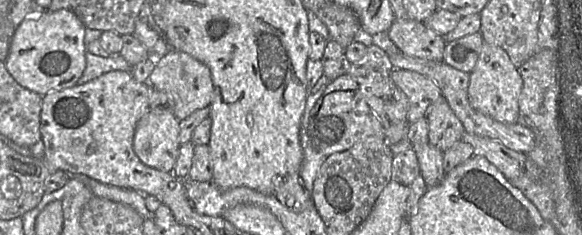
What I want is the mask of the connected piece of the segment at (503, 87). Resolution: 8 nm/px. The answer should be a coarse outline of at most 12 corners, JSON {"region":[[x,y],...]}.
{"region":[[483,41],[470,72],[477,111],[512,124],[523,80],[501,48]]}

